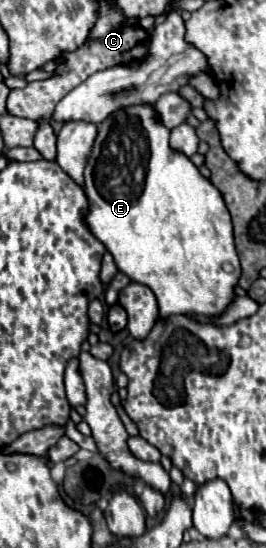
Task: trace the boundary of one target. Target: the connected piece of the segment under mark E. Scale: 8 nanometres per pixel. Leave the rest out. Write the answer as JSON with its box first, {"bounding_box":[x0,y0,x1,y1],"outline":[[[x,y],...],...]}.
{"bounding_box":[85,104,241,318],"outline":[[[147,104],[145,106],[131,106],[131,108],[125,108],[121,112],[111,114],[105,122],[99,124],[99,134],[97,134],[93,152],[89,156],[87,168],[85,168],[85,194],[89,198],[89,214],[85,218],[89,230],[111,252],[117,268],[123,274],[127,274],[133,282],[145,284],[145,286],[149,286],[153,290],[153,294],[157,296],[157,302],[159,302],[159,316],[161,318],[171,316],[171,314],[219,318],[221,314],[225,314],[227,306],[235,300],[235,286],[237,286],[239,274],[241,274],[239,258],[237,258],[235,244],[233,244],[233,226],[231,226],[229,210],[227,210],[227,206],[225,206],[223,196],[219,194],[219,190],[215,186],[211,186],[211,182],[207,178],[203,178],[199,174],[199,170],[195,168],[195,164],[185,154],[171,150],[171,146],[169,146],[169,130],[157,120],[153,106],[147,106]]]}

